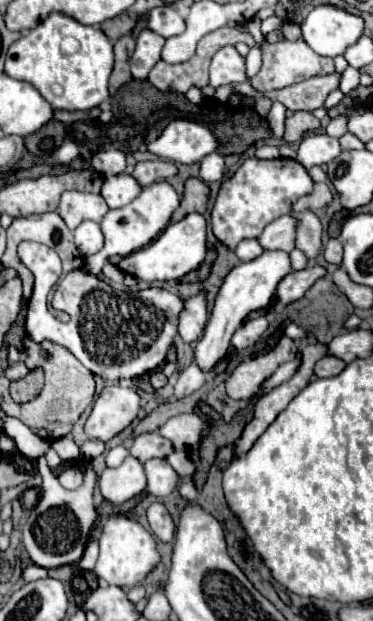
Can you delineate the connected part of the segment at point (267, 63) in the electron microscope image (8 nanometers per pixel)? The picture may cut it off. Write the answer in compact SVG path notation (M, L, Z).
M301 38L295 40L295 42L279 40L277 44L267 44L267 42L263 42L261 50L263 50L263 66L261 66L259 74L251 78L251 84L253 84L257 90L261 90L261 92L285 88L285 86L289 86L289 84L307 80L307 78L311 78L311 76L331 74L331 72L335 70L331 58L325 58L325 56L315 54Z

